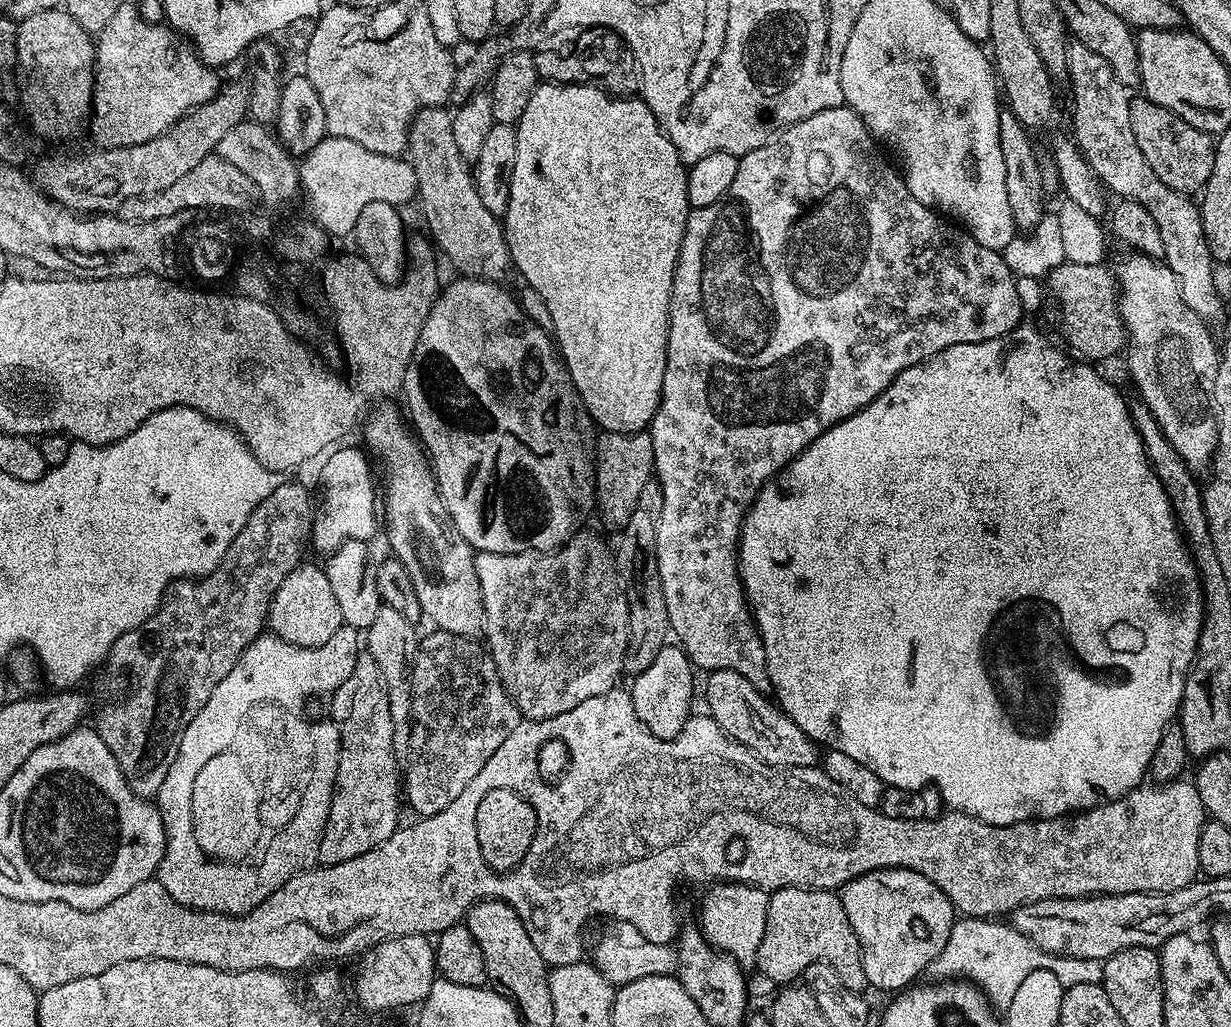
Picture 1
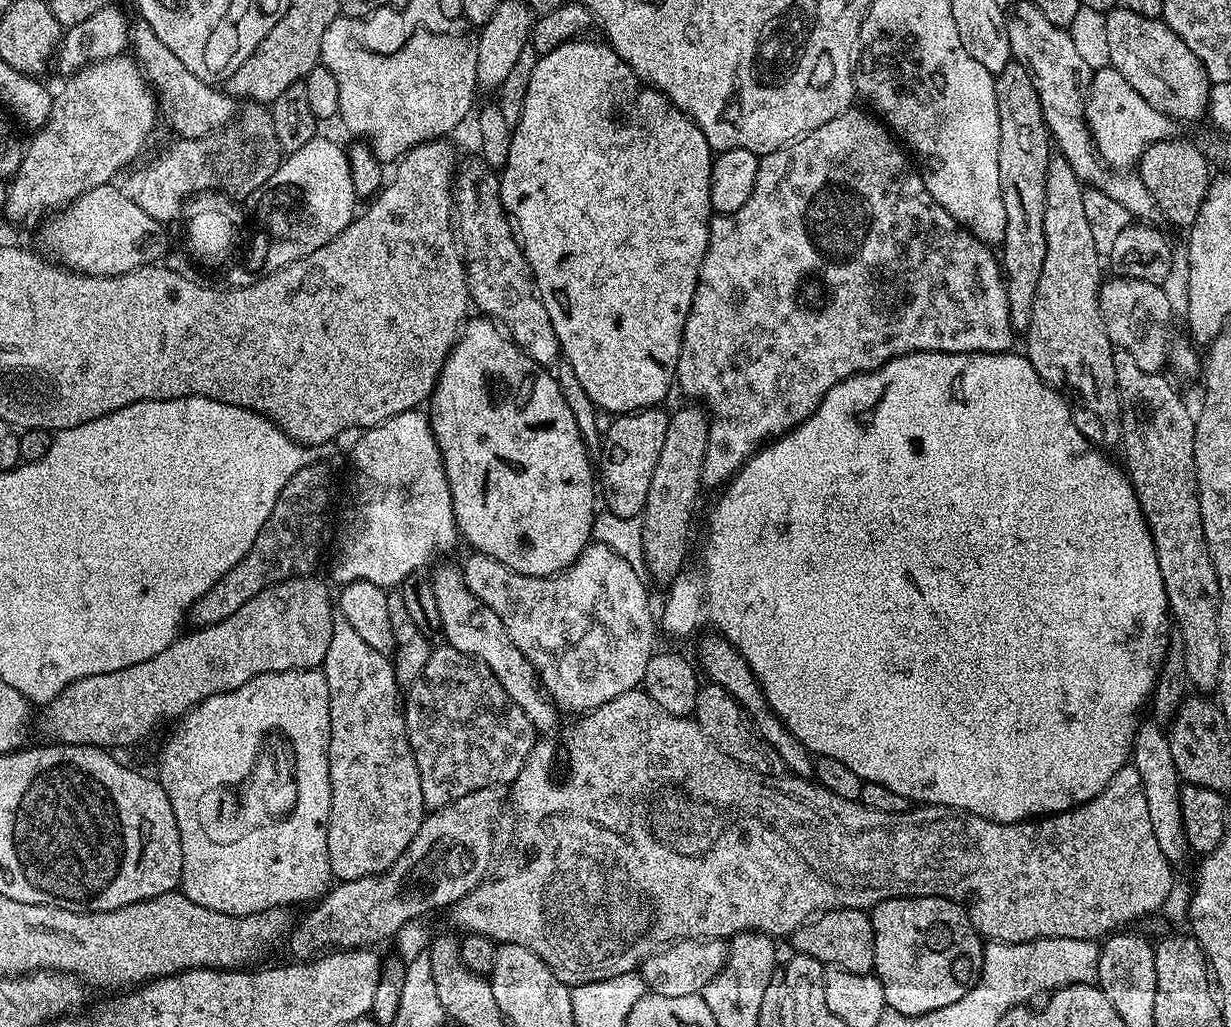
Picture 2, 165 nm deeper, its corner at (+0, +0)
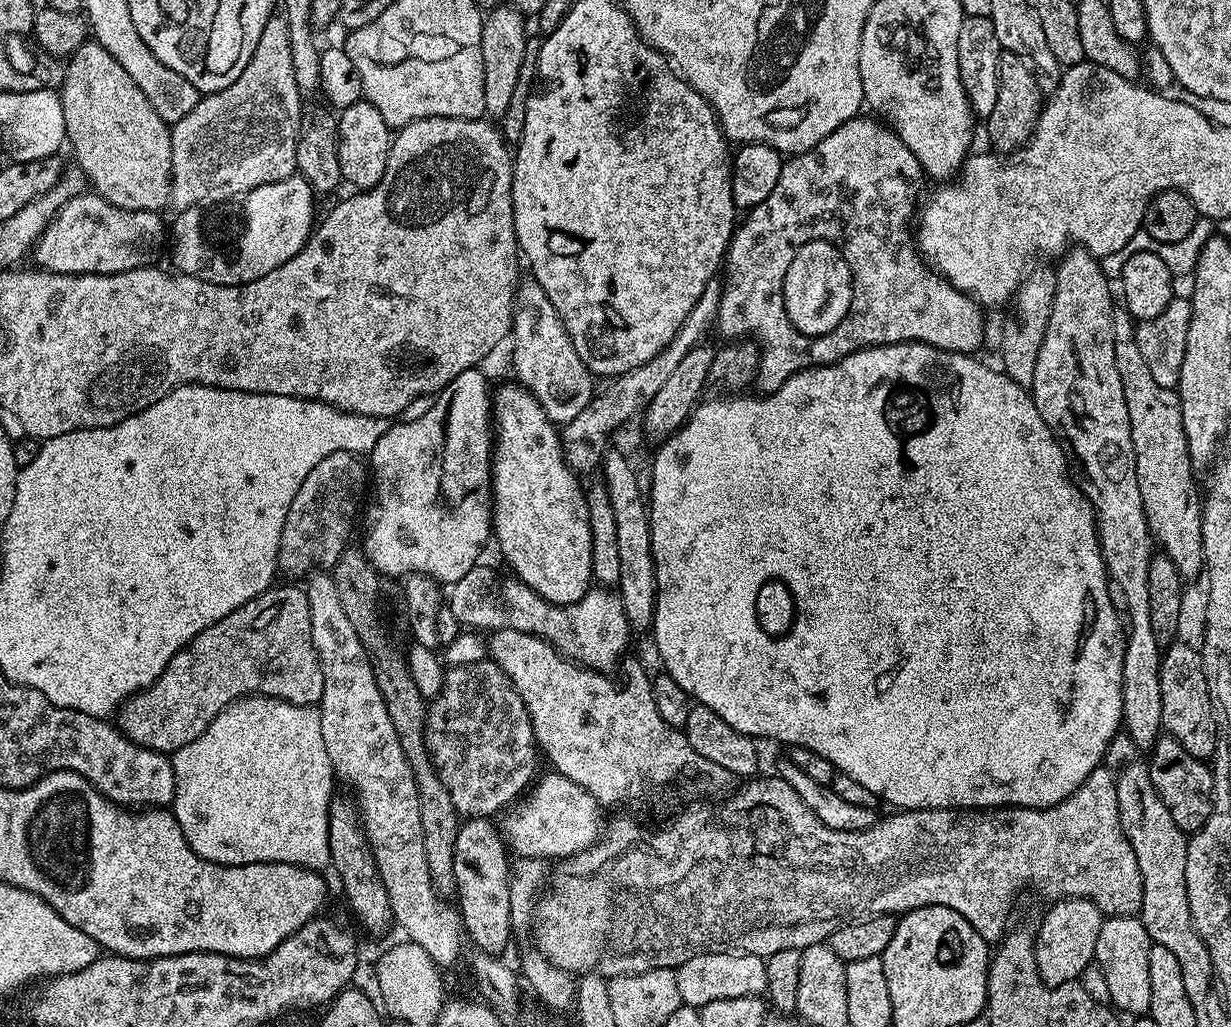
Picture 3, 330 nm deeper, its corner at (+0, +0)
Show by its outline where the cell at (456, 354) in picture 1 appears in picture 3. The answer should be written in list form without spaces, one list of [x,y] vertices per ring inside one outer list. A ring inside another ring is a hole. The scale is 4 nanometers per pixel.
[[[519,383],[504,384],[500,389],[495,389],[492,396],[492,422],[494,425],[494,447],[492,449],[492,536],[494,544],[500,547],[500,552],[504,555],[504,560],[509,564],[511,571],[517,580],[521,580],[530,590],[534,590],[546,602],[551,604],[573,604],[583,598],[590,585],[592,578],[592,539],[590,538],[590,518],[588,517],[588,497],[585,489],[580,488],[581,477],[569,468],[564,460],[564,452],[560,448],[560,433],[557,425],[542,410],[542,406],[534,399],[531,392]]]

